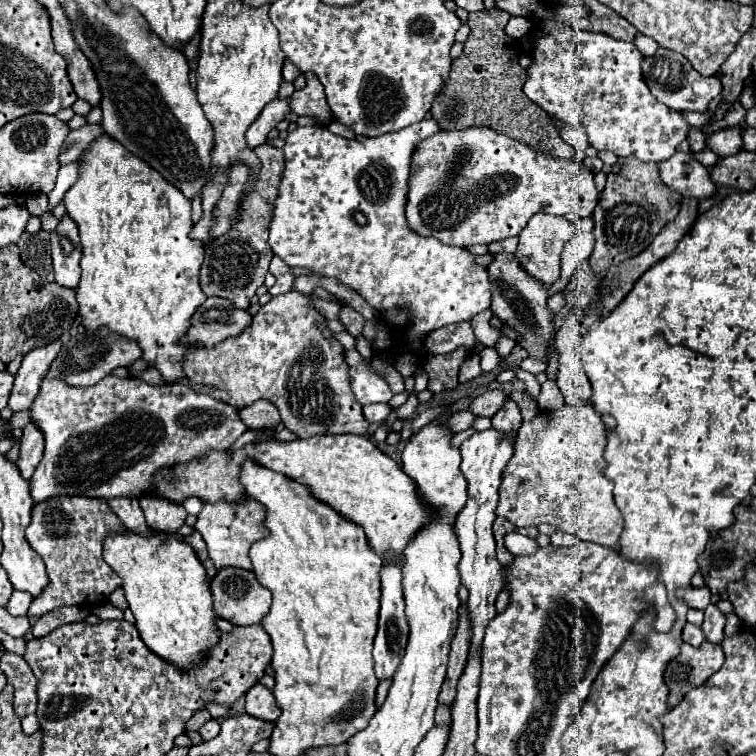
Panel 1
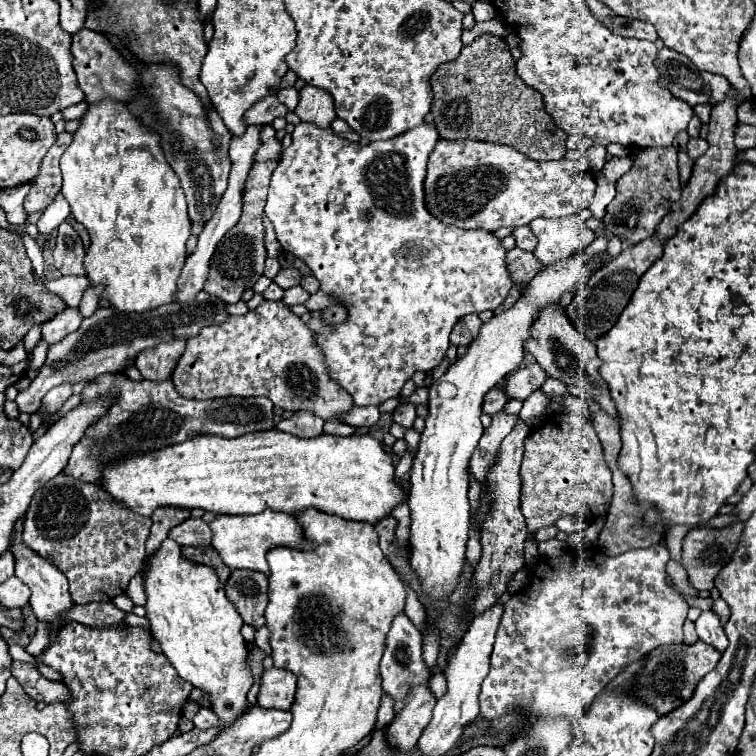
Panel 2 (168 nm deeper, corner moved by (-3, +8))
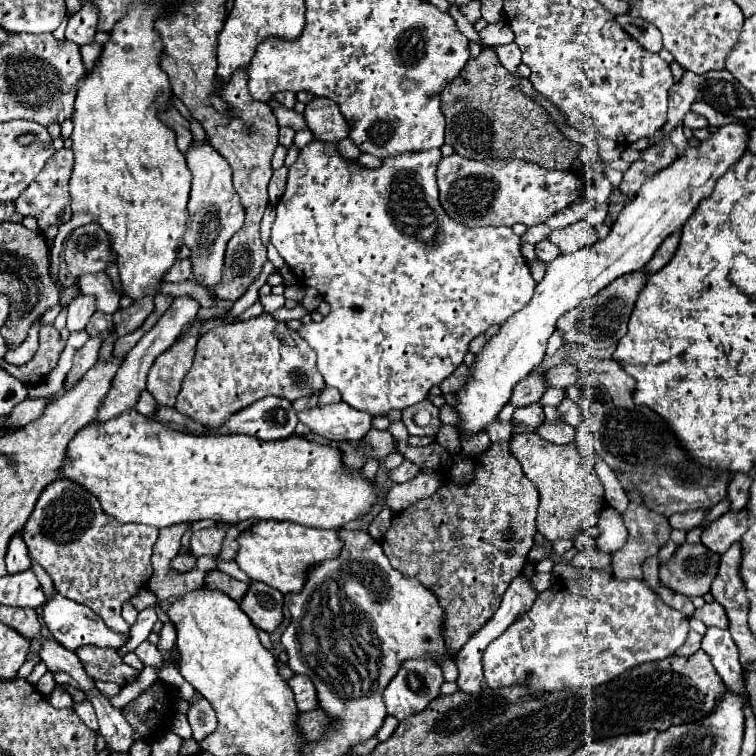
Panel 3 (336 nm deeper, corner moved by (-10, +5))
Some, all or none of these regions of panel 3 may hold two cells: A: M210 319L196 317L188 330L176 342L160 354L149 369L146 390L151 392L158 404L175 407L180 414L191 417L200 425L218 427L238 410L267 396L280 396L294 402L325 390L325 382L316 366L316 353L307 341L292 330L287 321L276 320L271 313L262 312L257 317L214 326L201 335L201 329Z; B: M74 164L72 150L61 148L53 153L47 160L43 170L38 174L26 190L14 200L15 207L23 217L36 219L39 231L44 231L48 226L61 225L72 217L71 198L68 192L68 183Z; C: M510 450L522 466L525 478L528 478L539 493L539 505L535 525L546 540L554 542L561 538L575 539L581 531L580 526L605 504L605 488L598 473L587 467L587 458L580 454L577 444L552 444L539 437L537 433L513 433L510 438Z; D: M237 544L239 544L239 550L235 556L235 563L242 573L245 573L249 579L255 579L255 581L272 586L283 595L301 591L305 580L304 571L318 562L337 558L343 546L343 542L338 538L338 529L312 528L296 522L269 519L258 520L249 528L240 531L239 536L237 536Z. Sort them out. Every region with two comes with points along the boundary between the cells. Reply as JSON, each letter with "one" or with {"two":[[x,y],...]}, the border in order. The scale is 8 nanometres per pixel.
{"A":{"two":[[200,334],[196,342],[192,363],[180,384],[174,406]]},"B":"one","C":"one","D":"one"}

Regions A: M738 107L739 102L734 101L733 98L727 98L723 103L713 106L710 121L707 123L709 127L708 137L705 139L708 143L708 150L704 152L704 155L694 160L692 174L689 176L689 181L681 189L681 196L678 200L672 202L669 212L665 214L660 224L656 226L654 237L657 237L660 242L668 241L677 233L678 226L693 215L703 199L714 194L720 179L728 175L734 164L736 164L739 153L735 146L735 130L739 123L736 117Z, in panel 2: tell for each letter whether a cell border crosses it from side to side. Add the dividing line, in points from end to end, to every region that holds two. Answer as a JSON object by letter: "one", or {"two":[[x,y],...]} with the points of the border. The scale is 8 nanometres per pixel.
{"A":"one"}

